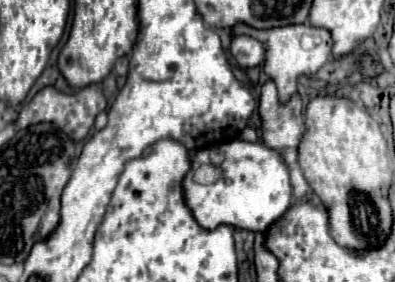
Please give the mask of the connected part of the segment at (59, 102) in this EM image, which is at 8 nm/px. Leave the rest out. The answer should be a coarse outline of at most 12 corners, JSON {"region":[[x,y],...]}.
{"region":[[96,84],[74,94],[48,86],[22,108],[16,128],[54,122],[84,140],[106,110]]}

